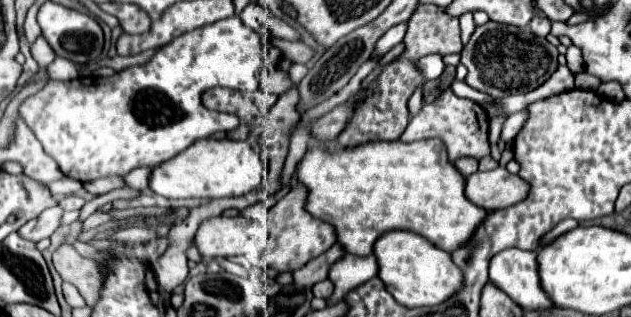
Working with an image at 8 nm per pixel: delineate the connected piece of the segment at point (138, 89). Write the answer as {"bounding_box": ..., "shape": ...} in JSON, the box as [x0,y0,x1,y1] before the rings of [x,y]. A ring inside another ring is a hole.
{"bounding_box":[18,16,282,182],"shape":[[[230,16],[222,22],[202,26],[198,30],[186,32],[174,42],[162,46],[156,56],[144,66],[132,66],[122,72],[116,72],[110,78],[84,76],[68,82],[48,80],[42,90],[28,96],[18,112],[26,126],[40,140],[46,154],[50,154],[60,166],[62,174],[80,182],[98,180],[104,176],[124,176],[134,168],[158,166],[164,160],[170,160],[194,140],[208,138],[214,132],[230,132],[240,124],[240,118],[234,114],[224,114],[208,110],[202,104],[202,92],[214,86],[234,88],[234,90],[256,90],[258,88],[258,70],[266,64],[272,66],[282,54],[278,48],[264,46],[262,36],[242,24],[238,16]]]}

